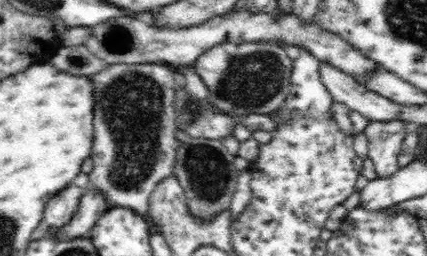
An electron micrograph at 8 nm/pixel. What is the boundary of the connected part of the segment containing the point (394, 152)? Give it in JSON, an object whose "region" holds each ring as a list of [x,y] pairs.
{"region":[[[370,121],[364,134],[368,138],[368,157],[374,163],[377,179],[393,176],[401,168],[398,158],[408,125],[402,121]]]}

